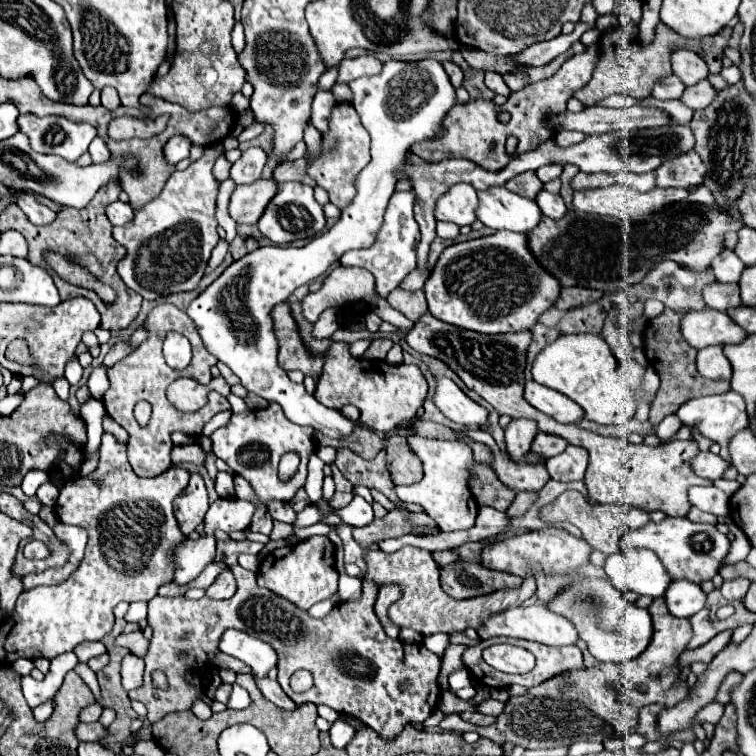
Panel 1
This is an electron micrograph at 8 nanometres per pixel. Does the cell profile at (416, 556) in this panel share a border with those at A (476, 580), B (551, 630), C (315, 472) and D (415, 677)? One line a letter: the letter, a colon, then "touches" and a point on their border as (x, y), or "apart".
A: touches (474, 596)
B: touches (495, 614)
C: apart
D: touches (372, 581)

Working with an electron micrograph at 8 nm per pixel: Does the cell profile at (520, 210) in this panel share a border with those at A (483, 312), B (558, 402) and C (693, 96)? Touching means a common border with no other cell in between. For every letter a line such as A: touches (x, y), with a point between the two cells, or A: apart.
A: touches (512, 231)
B: apart
C: apart

